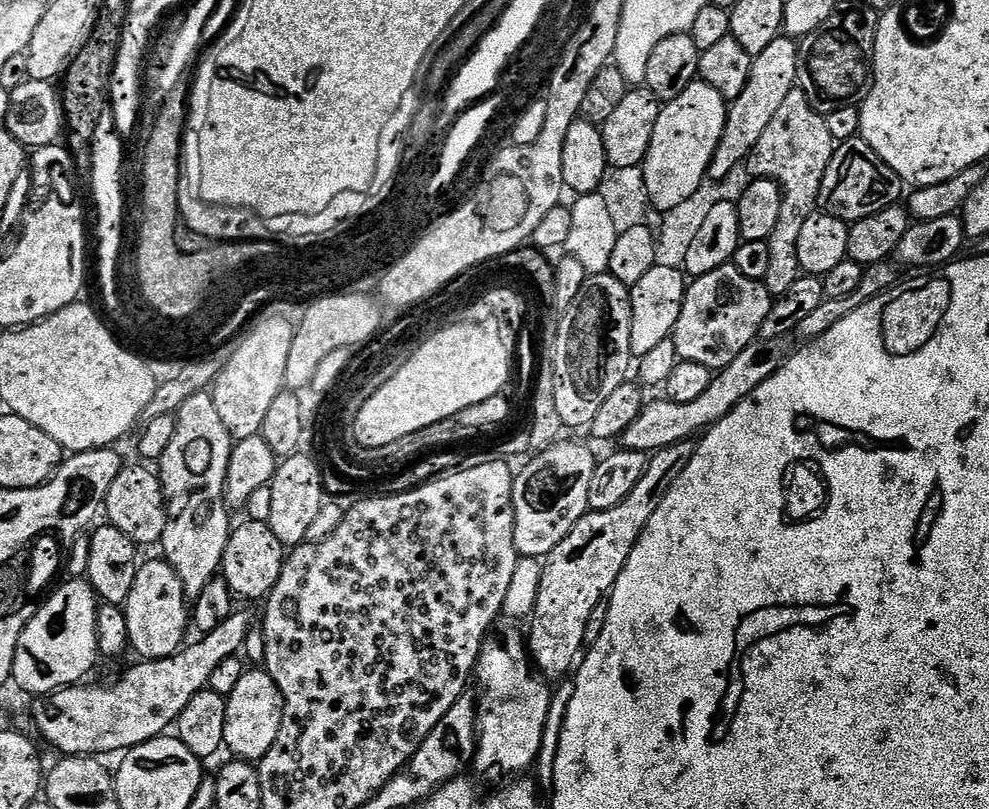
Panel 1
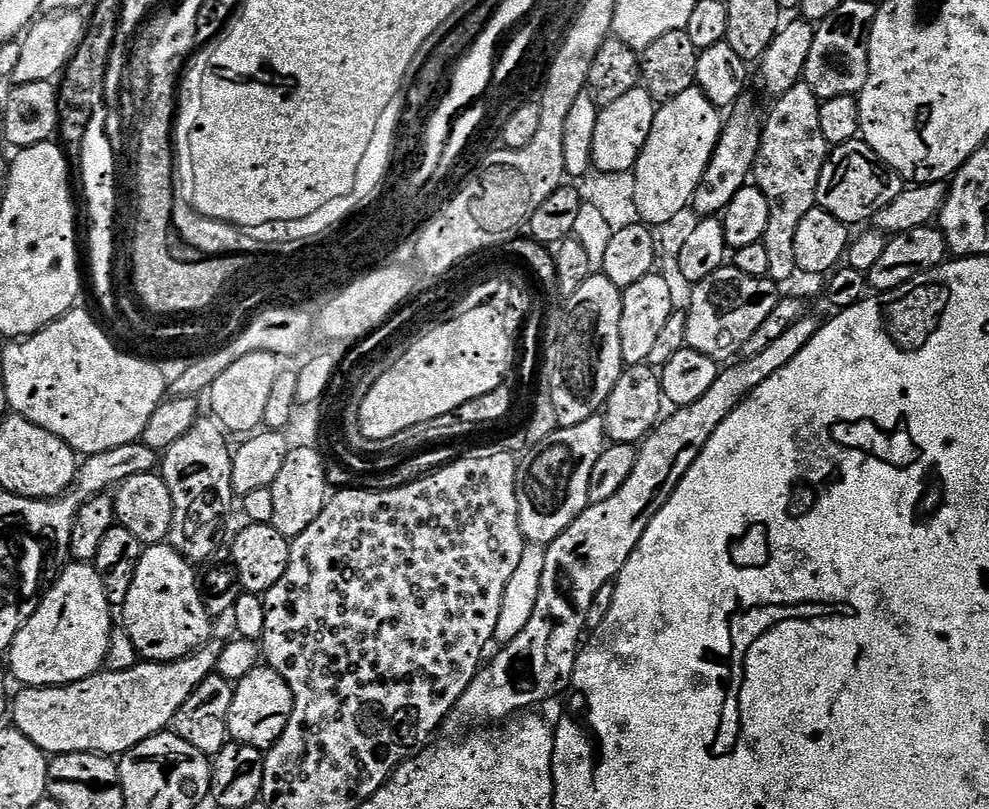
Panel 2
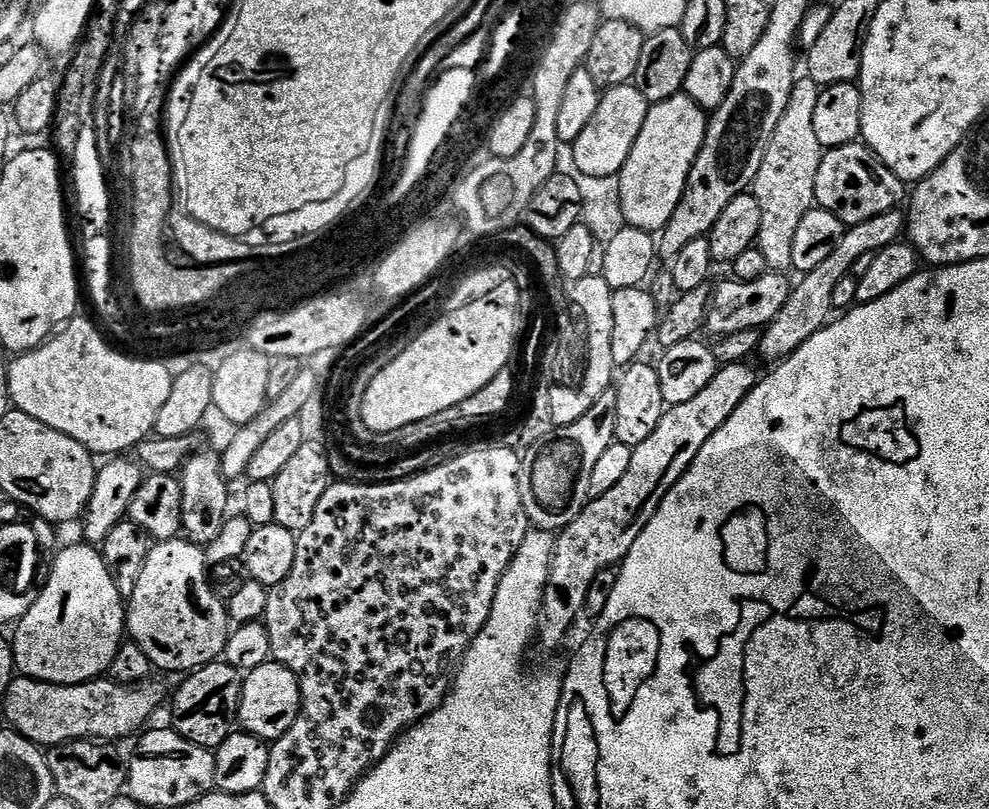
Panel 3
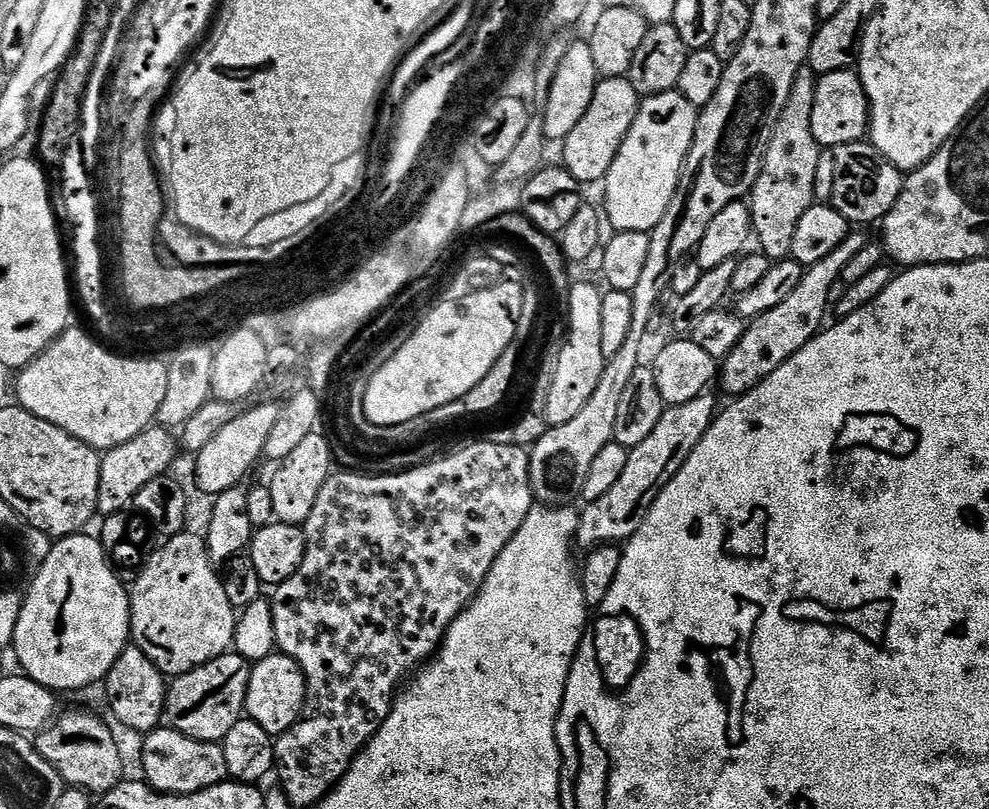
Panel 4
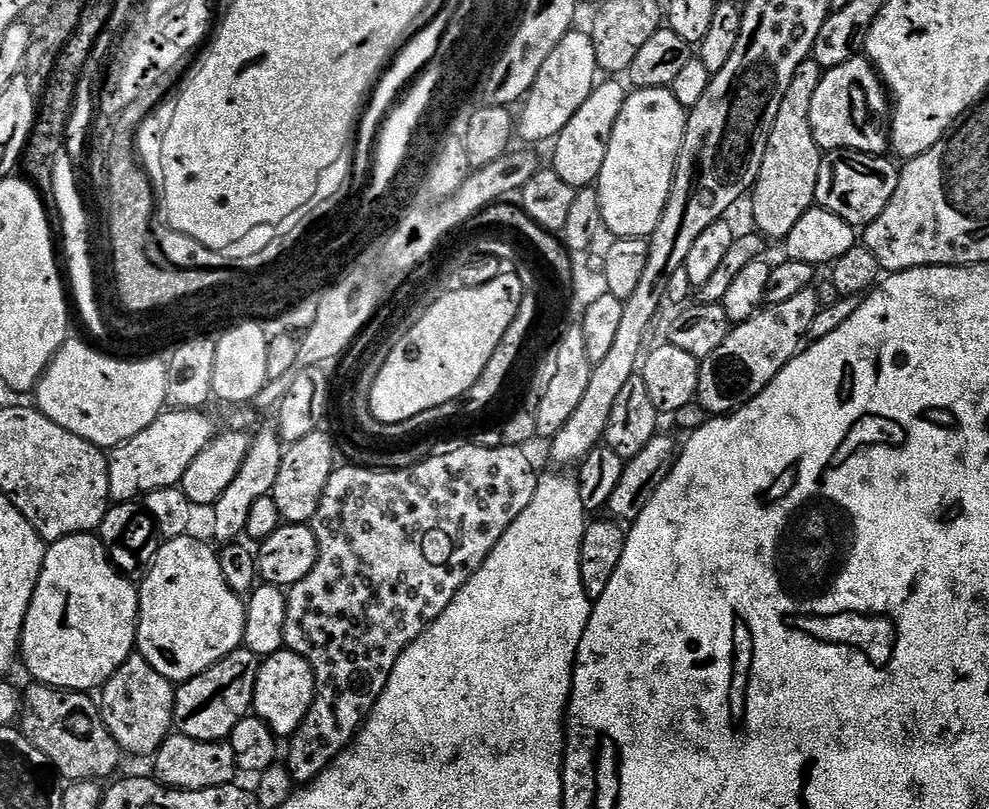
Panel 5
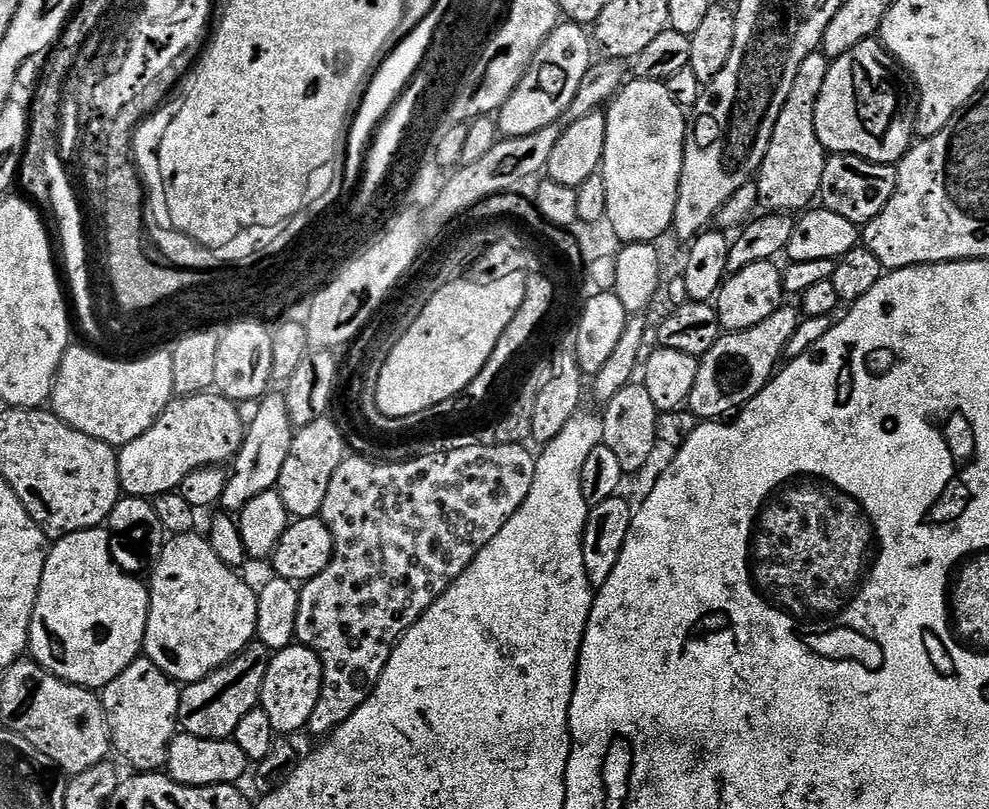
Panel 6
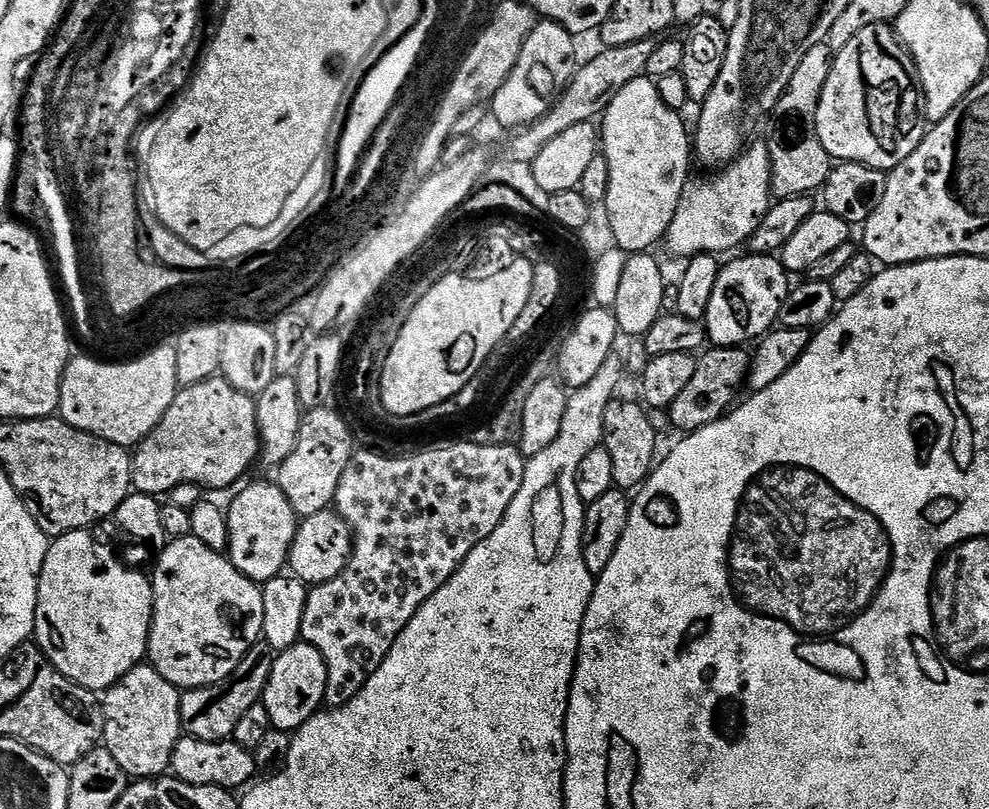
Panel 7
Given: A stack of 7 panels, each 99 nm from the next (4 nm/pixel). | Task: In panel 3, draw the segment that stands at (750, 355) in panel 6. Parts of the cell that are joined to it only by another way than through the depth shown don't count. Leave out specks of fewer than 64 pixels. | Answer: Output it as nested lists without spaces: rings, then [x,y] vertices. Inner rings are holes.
[[[899,207],[890,209],[886,214],[878,214],[874,218],[866,218],[866,222],[858,222],[851,225],[845,231],[842,242],[838,242],[836,249],[812,272],[803,273],[804,280],[799,285],[793,287],[792,292],[788,295],[786,306],[774,317],[769,324],[763,329],[760,337],[759,355],[765,356],[771,362],[787,360],[793,356],[800,347],[806,343],[811,336],[818,334],[823,330],[824,325],[829,323],[833,315],[832,306],[834,286],[842,278],[850,275],[854,262],[862,258],[862,254],[875,254],[881,248],[897,243],[905,235],[906,216]]]

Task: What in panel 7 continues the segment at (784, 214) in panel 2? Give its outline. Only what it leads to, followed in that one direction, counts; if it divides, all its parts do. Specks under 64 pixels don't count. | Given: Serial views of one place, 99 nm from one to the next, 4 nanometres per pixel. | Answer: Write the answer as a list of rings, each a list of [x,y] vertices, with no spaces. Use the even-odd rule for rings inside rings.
[[[827,43],[806,50],[806,58],[798,62],[798,70],[794,70],[782,98],[770,114],[772,129],[768,132],[766,143],[772,163],[772,191],[777,197],[815,193],[815,188],[816,191],[823,189],[832,172],[834,161],[818,138],[816,119],[818,102],[826,86],[826,78],[830,78],[833,59],[834,53]]]

